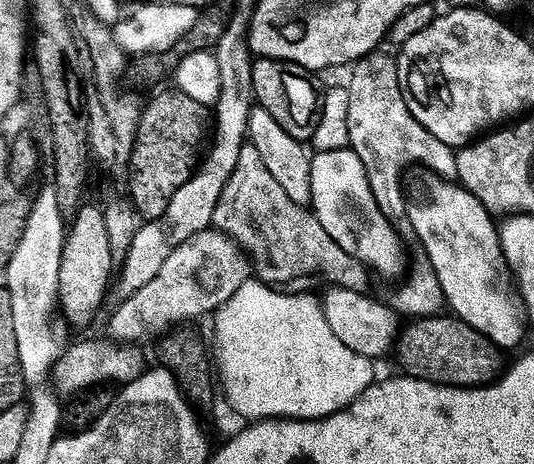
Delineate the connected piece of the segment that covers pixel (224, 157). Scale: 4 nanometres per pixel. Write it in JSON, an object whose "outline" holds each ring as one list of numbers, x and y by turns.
{"outline":[[236,20,236,28,232,28,228,24,225,25,225,32,214,49,214,55,218,62,219,68,219,97,216,99,214,111,216,111,212,118,212,139,214,142,210,146,210,150,201,159,199,166,193,173,192,177,186,183,182,183,176,188,174,194,167,203,166,210,159,216,157,220,147,220,141,223,140,228,135,232,134,241,131,242,130,250,127,251,126,258,122,261,119,269,116,283,116,288,119,292,119,297,125,298,134,293,138,288,142,288,144,284,148,284,158,270,162,268,162,263,176,249,182,242,190,239,196,233,209,229,212,222,213,208,217,205,218,196,222,192,222,188,233,173,234,166,238,162,238,154,241,153,241,146,245,143,248,129,249,110,254,106,253,94,253,76,252,76,252,61,253,55,250,47,247,45,247,33,249,24,240,24,240,20]]}

